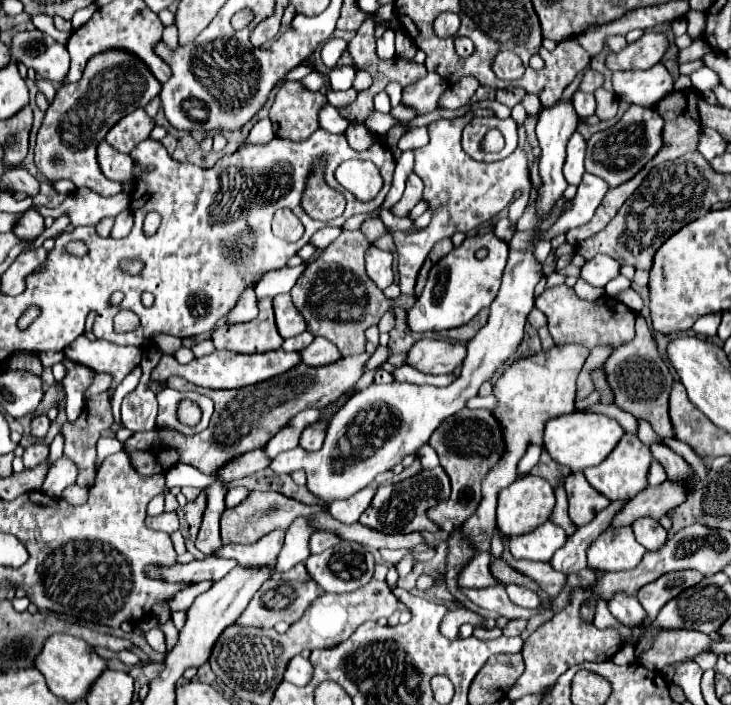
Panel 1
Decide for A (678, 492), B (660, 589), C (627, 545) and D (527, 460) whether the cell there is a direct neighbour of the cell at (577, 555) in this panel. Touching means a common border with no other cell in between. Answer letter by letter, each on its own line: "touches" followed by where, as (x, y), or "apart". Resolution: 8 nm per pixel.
A: touches (616, 513)
B: apart
C: touches (590, 544)
D: apart

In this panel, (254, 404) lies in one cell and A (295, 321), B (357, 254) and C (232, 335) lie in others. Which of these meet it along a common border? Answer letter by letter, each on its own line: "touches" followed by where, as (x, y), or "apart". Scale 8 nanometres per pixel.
A: apart
B: touches (354, 354)
C: apart

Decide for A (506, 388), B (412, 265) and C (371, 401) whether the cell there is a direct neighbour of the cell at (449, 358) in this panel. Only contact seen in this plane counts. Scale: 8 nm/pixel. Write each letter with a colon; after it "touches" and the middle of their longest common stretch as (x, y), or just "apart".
A: apart
B: apart
C: touches (466, 354)

